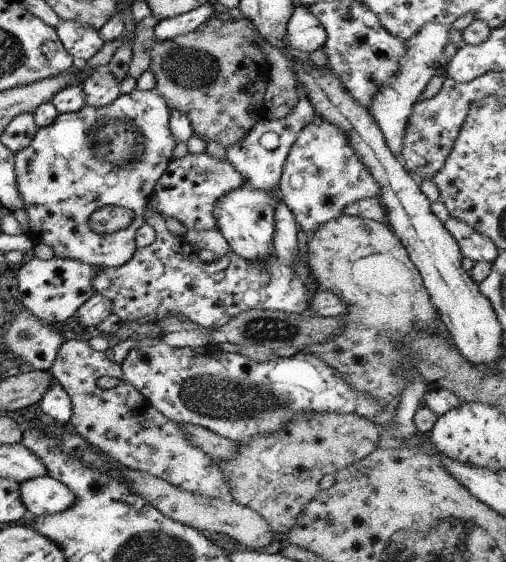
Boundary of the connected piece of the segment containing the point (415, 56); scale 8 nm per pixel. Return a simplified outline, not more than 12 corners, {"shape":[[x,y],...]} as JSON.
{"shape":[[425,23],[397,74],[371,99],[386,145],[401,153],[407,119],[433,75],[447,77],[449,28]]}

